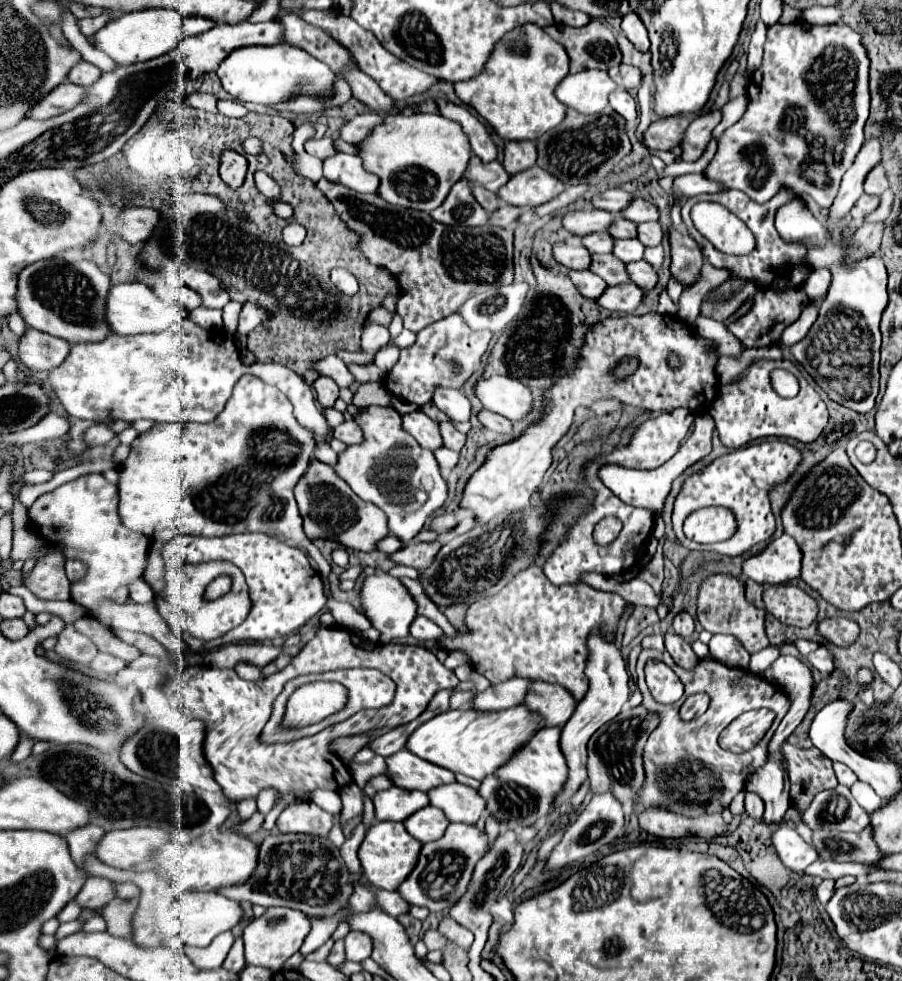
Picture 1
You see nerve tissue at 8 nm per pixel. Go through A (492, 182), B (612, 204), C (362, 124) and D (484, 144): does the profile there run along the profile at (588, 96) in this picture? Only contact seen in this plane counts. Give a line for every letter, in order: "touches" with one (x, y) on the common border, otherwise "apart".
A: apart
B: apart
C: apart
D: apart

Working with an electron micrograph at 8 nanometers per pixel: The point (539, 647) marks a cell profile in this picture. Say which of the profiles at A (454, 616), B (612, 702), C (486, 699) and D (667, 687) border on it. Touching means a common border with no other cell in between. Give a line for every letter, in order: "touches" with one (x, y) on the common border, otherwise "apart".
A: touches (463, 620)
B: touches (587, 659)
C: touches (510, 678)
D: apart

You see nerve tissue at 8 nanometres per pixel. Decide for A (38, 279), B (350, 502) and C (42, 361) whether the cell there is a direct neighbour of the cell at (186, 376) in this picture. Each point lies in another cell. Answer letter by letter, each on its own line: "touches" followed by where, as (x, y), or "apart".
A: touches (91, 341)
B: touches (324, 462)
C: touches (62, 362)

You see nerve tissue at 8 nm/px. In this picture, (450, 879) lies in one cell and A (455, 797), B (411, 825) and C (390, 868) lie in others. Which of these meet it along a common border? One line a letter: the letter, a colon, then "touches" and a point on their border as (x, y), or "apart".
A: touches (464, 822)
B: touches (439, 837)
C: touches (413, 868)

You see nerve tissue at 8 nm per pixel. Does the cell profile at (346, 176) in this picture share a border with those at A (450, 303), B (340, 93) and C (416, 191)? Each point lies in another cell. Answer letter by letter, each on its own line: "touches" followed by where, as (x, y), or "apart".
A: touches (348, 187)
B: apart
C: touches (369, 171)

